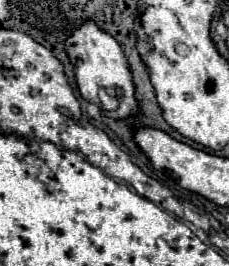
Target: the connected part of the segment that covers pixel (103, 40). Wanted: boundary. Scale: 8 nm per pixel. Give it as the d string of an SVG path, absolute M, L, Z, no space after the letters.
M86 20L74 32L70 32L64 46L66 46L66 54L68 54L68 58L74 66L76 84L78 84L78 90L80 90L84 100L98 104L102 108L98 92L100 92L100 88L108 88L112 98L116 98L118 104L120 104L118 110L106 112L110 118L126 118L126 116L136 112L134 84L132 84L132 76L130 76L130 70L128 70L126 56L122 54L120 44L108 32L104 32L94 20Z

